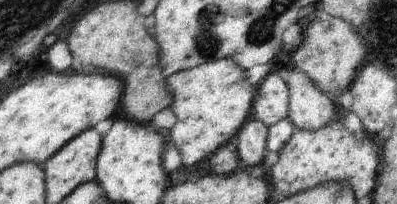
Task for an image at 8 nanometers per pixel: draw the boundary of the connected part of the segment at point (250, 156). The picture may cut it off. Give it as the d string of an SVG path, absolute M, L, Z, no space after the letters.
M250 118L235 139L243 166L257 172L264 162L269 144L269 126Z

